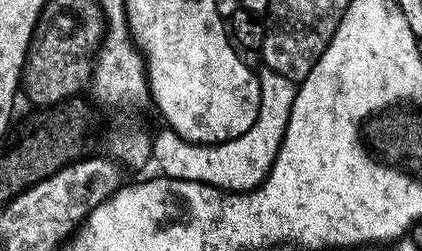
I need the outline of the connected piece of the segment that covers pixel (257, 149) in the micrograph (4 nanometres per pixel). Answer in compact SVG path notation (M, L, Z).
M262 67L257 81L261 91L259 114L251 130L239 138L231 138L222 144L196 144L187 142L174 128L168 126L162 127L162 132L154 140L137 128L117 128L109 140L109 148L114 152L110 153L122 165L141 168L153 152L154 162L161 167L158 168L160 175L170 176L172 180L203 182L225 192L249 192L265 181L266 174L275 162L297 93L294 81L270 68Z

